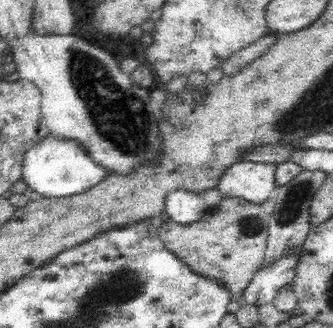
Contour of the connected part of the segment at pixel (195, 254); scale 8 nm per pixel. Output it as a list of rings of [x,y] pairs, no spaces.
[[[223,197],[219,205],[209,209],[202,220],[189,225],[169,220],[158,230],[165,249],[174,253],[195,273],[221,282],[229,290],[231,301],[240,301],[254,272],[263,263],[269,221],[270,215],[265,213],[261,204],[249,203],[240,197]]]

